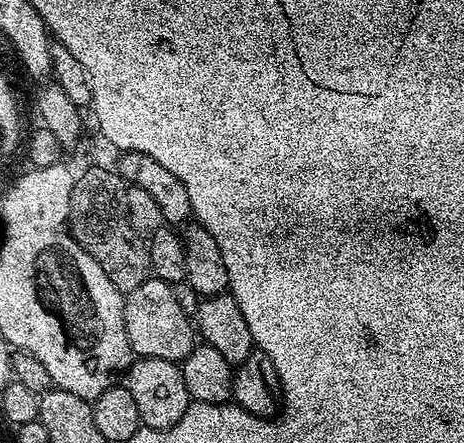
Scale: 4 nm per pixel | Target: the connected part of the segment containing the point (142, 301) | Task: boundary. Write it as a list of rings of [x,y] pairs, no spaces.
[[[149,277],[140,288],[129,291],[124,298],[124,324],[128,344],[139,358],[155,358],[181,364],[196,345],[196,326],[186,315],[180,299],[174,295],[175,287],[159,278]]]

